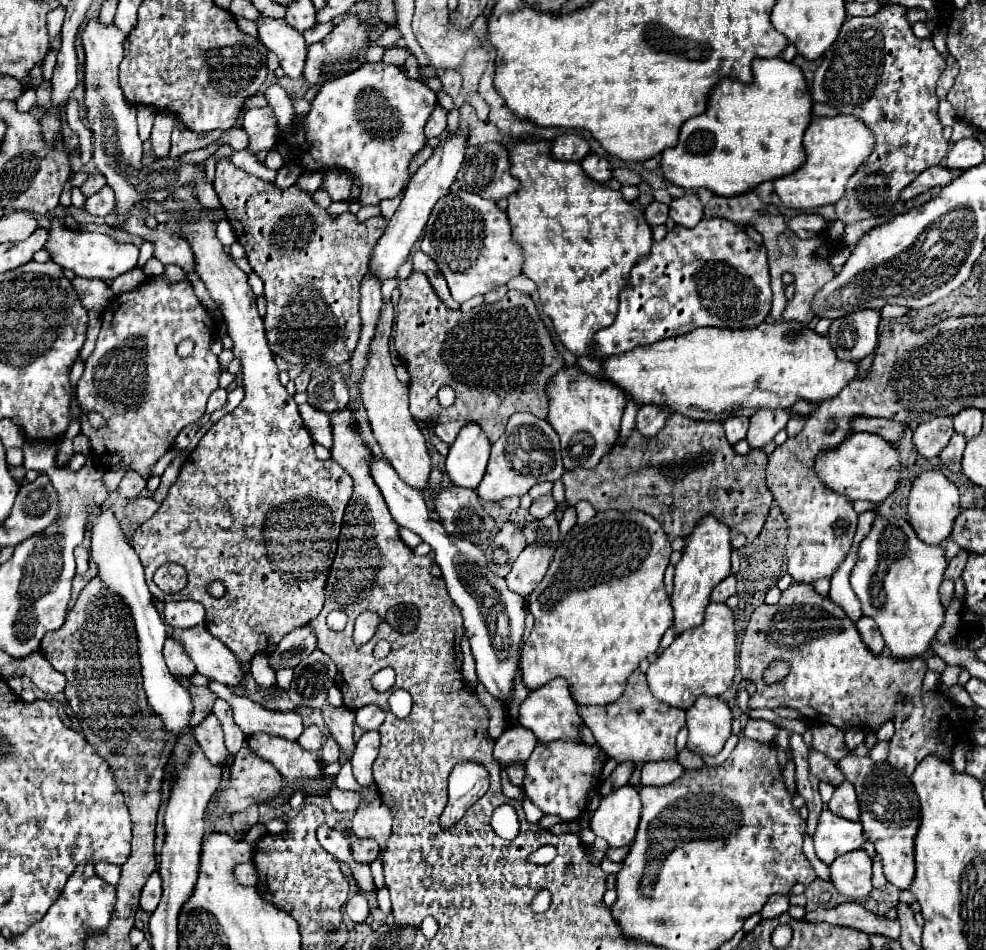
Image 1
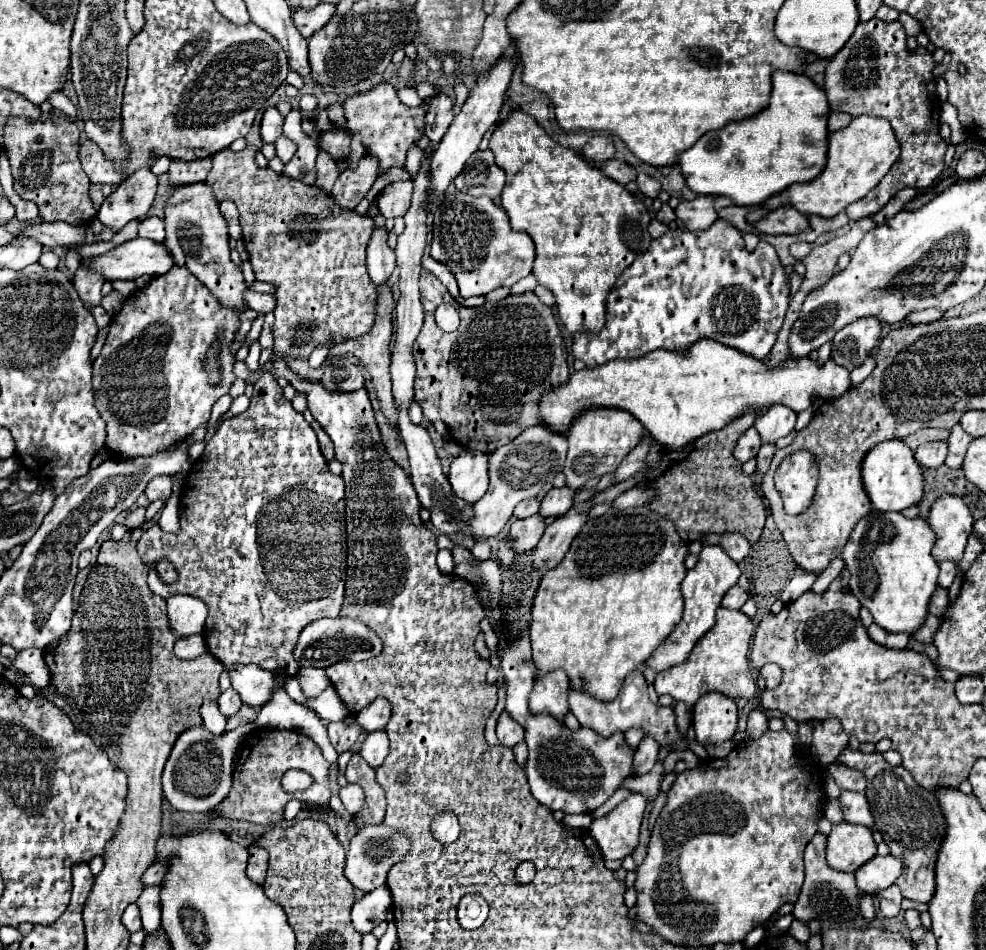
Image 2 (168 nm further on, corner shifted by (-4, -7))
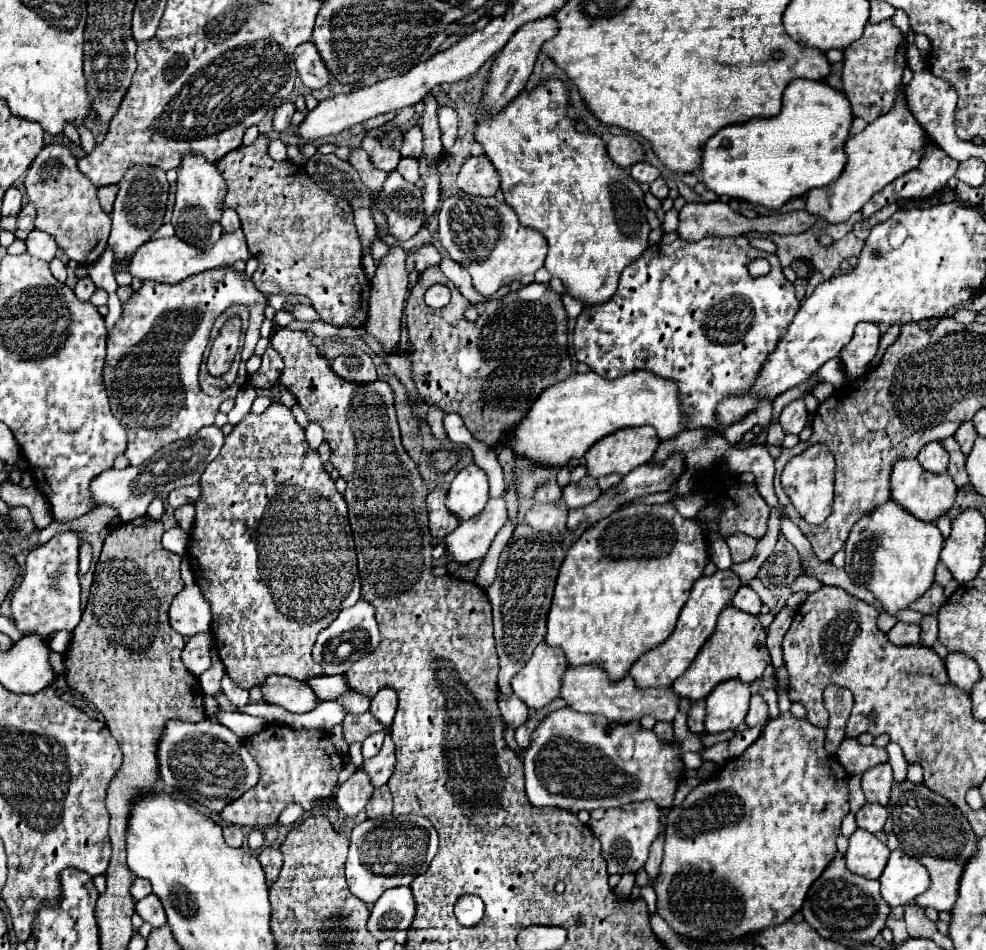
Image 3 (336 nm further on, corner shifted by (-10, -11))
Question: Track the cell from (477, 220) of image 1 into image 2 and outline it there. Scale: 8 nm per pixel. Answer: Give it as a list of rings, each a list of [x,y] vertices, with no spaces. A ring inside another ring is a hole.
[[[451,190],[433,208],[431,256],[455,274],[461,296],[469,298],[485,296],[499,286],[513,286],[517,280],[529,276],[535,244],[525,232],[511,230],[505,208],[499,208],[491,198]]]

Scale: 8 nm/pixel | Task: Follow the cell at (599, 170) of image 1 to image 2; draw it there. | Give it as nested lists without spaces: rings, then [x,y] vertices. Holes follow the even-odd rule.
[[[617,158],[609,160],[607,164],[603,164],[601,170],[603,170],[605,176],[611,176],[619,184],[627,184],[627,182],[633,182],[637,178],[637,172],[627,162],[617,160]]]

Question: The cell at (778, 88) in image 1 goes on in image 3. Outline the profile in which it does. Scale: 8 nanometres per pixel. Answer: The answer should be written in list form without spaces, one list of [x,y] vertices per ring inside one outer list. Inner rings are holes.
[[[797,78],[789,82],[783,92],[783,106],[777,116],[753,118],[743,124],[731,124],[721,128],[701,150],[701,182],[717,196],[729,196],[747,200],[765,208],[781,208],[787,200],[801,196],[813,188],[821,188],[837,180],[847,162],[843,144],[849,136],[853,114],[849,112],[849,100],[843,92],[833,90],[825,82],[813,82]]]

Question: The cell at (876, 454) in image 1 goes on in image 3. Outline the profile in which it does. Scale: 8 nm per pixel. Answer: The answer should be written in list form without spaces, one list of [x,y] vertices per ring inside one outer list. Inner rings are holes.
[[[899,458],[891,468],[891,500],[923,522],[935,522],[953,506],[957,486],[949,474],[931,474],[921,468],[917,458]]]

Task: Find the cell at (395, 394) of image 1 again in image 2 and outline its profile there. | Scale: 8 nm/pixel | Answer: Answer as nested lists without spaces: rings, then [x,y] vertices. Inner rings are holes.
[[[383,284],[383,288],[377,288],[377,310],[375,310],[375,324],[371,328],[371,332],[367,332],[367,336],[359,336],[359,340],[349,340],[343,344],[345,350],[349,350],[353,356],[357,356],[361,360],[361,364],[365,366],[365,370],[371,374],[373,386],[377,390],[377,398],[379,398],[379,406],[383,410],[383,414],[391,420],[393,426],[397,426],[397,408],[395,408],[395,400],[393,400],[393,392],[391,392],[391,376],[389,376],[389,364],[391,364],[391,352],[389,352],[389,342],[391,342],[391,334],[393,334],[393,308],[395,308],[395,300],[393,300],[393,290],[391,286]]]

